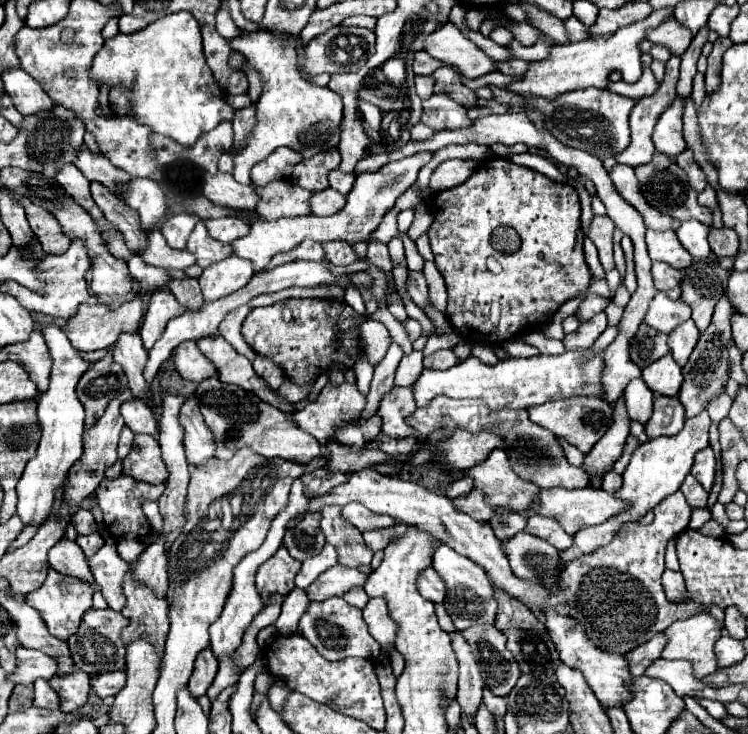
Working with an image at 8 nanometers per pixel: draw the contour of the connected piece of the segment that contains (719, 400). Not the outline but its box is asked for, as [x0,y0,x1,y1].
[706,393,732,423]

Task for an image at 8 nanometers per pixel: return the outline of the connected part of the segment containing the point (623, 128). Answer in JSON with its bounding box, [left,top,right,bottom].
[524,89,634,159]

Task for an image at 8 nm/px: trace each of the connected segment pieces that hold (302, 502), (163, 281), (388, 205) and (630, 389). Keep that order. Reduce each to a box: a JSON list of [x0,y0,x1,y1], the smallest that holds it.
[[210,479,308,659],[128,255,168,297],[232,151,432,271],[624,379,654,425]]

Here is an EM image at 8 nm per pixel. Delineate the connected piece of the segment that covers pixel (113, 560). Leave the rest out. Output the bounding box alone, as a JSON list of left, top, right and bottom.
[88,541,130,611]

